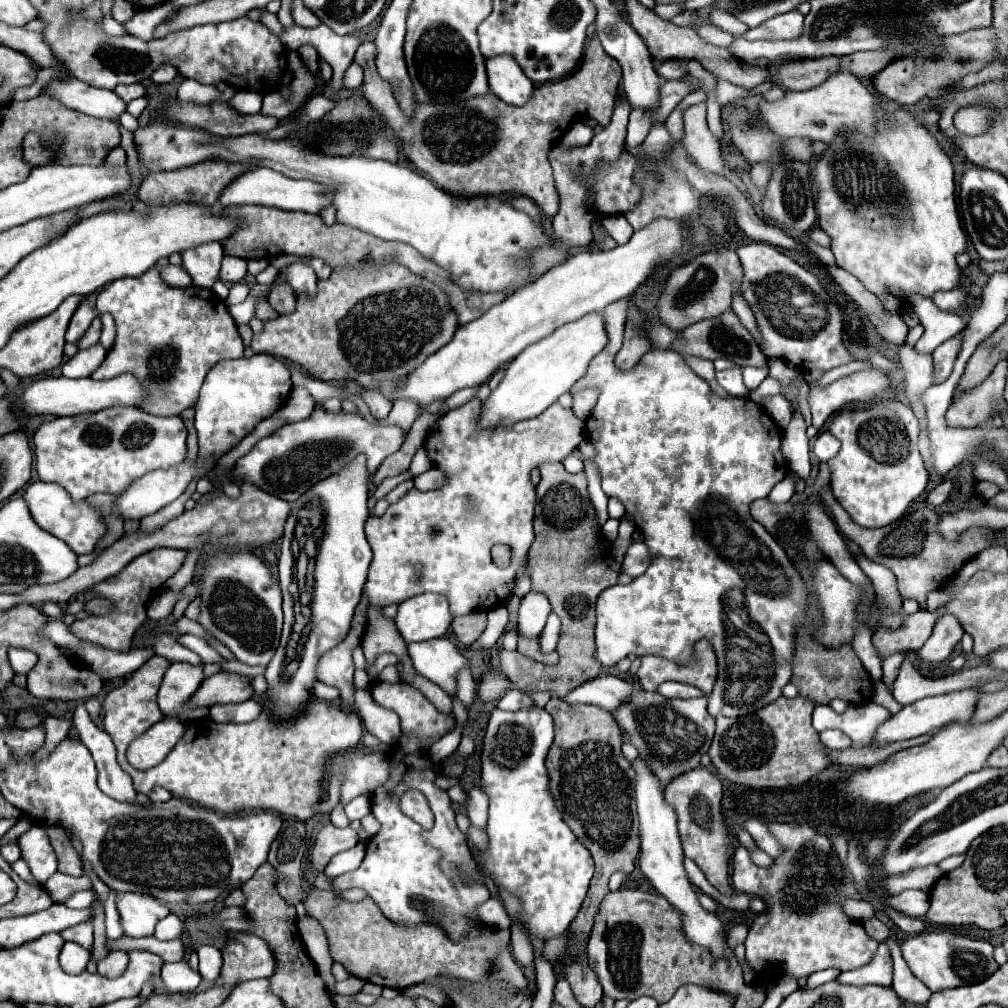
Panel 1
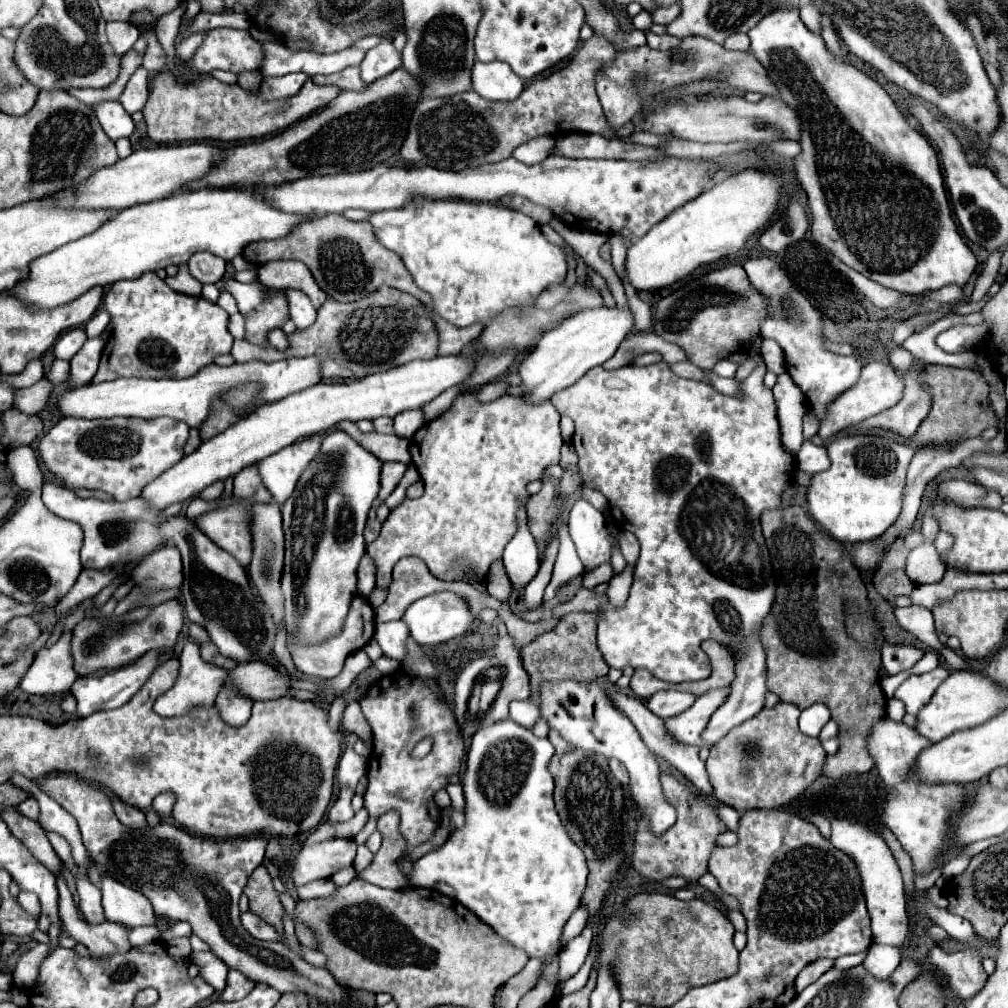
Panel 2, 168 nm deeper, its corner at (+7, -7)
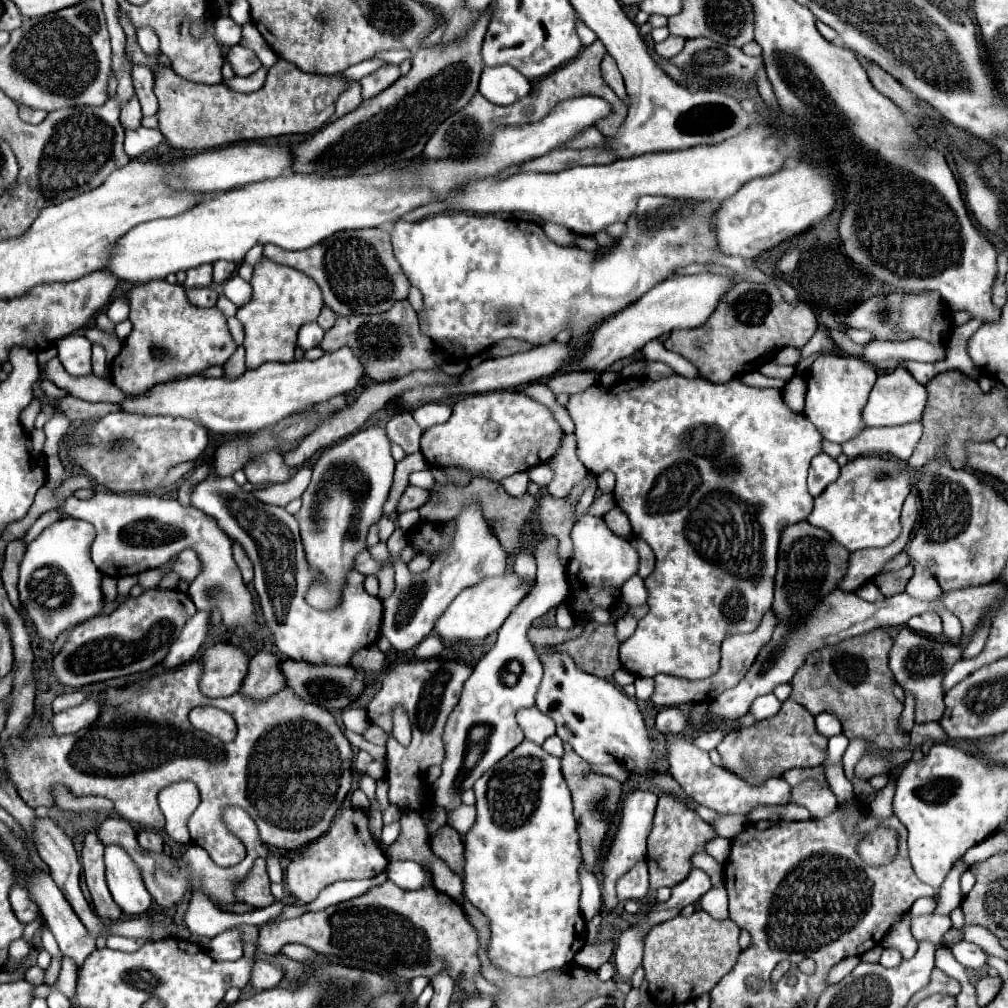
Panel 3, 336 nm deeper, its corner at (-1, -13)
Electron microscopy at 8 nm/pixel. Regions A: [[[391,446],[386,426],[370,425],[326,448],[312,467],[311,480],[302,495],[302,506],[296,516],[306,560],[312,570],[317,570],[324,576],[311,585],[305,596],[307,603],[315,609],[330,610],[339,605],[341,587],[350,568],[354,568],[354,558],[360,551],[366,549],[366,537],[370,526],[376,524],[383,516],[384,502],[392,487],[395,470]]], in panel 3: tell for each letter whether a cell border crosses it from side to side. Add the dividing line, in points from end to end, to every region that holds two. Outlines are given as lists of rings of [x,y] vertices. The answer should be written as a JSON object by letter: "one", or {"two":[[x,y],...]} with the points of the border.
{"A":"one"}

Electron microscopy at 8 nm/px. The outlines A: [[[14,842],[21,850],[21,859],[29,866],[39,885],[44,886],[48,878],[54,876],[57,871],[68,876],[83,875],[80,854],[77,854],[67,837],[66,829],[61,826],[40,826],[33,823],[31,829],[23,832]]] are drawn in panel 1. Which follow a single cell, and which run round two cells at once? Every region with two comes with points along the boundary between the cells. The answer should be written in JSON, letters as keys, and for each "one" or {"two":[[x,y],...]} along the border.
{"A":{"two":[[42,826],[56,857],[58,870]]}}

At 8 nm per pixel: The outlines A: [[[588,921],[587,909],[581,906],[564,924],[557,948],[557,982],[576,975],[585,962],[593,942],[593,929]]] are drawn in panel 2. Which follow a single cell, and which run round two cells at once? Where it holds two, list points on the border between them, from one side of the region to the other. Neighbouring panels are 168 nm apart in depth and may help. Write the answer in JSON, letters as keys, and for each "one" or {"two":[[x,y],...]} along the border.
{"A":{"two":[[588,925],[572,938],[557,952]]}}

